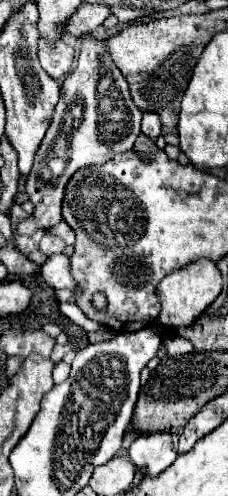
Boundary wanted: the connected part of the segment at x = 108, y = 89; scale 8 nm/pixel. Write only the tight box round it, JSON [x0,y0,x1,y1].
[17,34,141,236]

